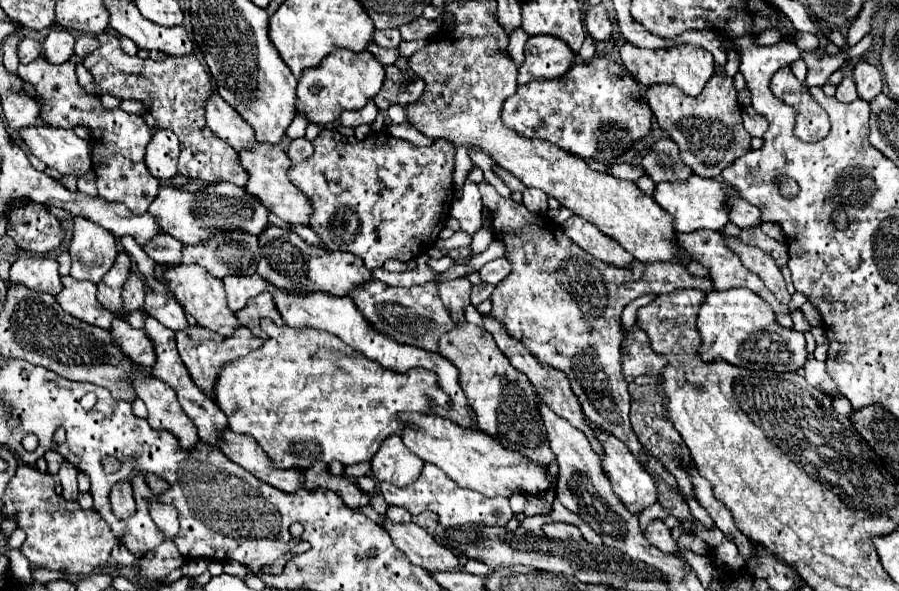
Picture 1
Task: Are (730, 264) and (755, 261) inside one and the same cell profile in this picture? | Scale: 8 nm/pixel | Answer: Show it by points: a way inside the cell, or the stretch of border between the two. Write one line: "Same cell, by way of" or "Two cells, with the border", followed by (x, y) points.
Two cells, with the border (724, 235), (724, 245), (727, 245), (727, 248), (732, 253), (735, 253), (752, 273), (756, 273), (760, 277), (764, 285), (780, 303), (788, 307)

